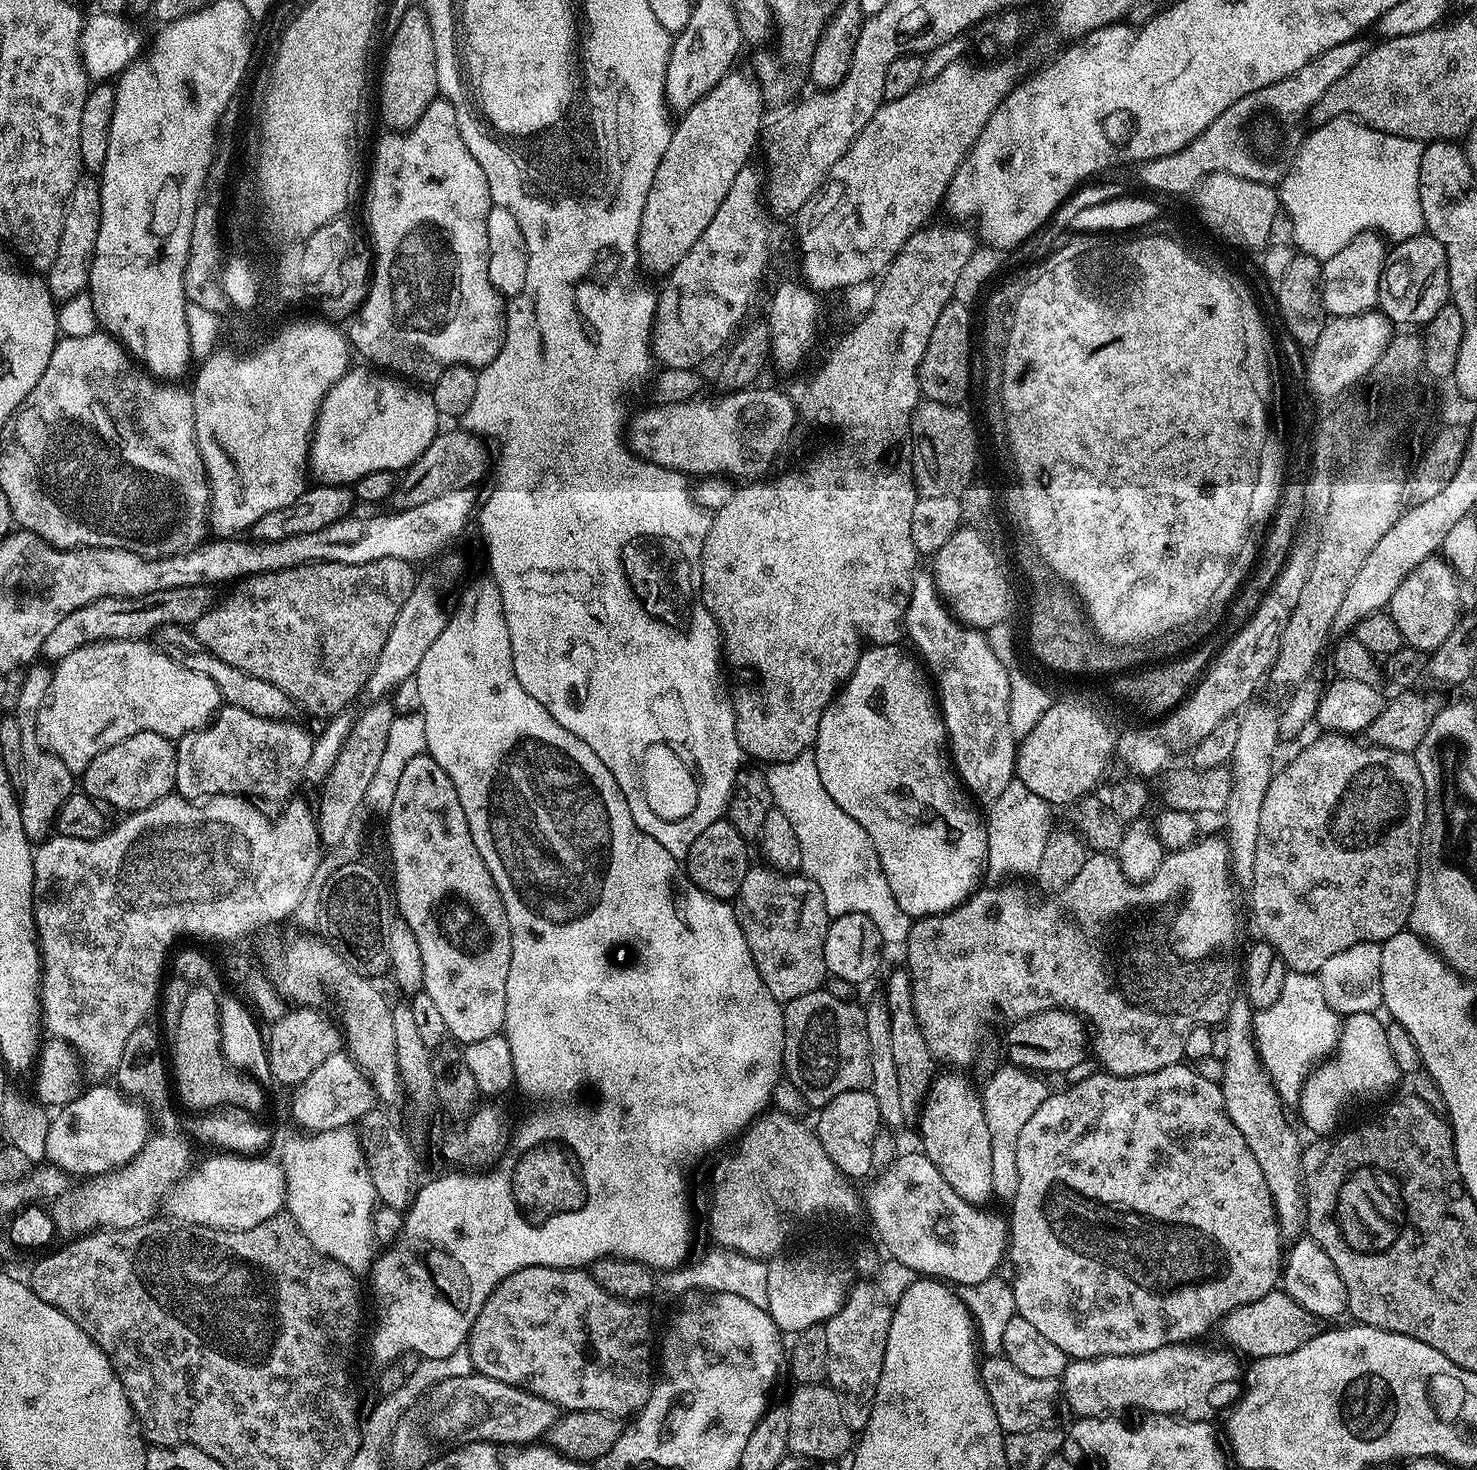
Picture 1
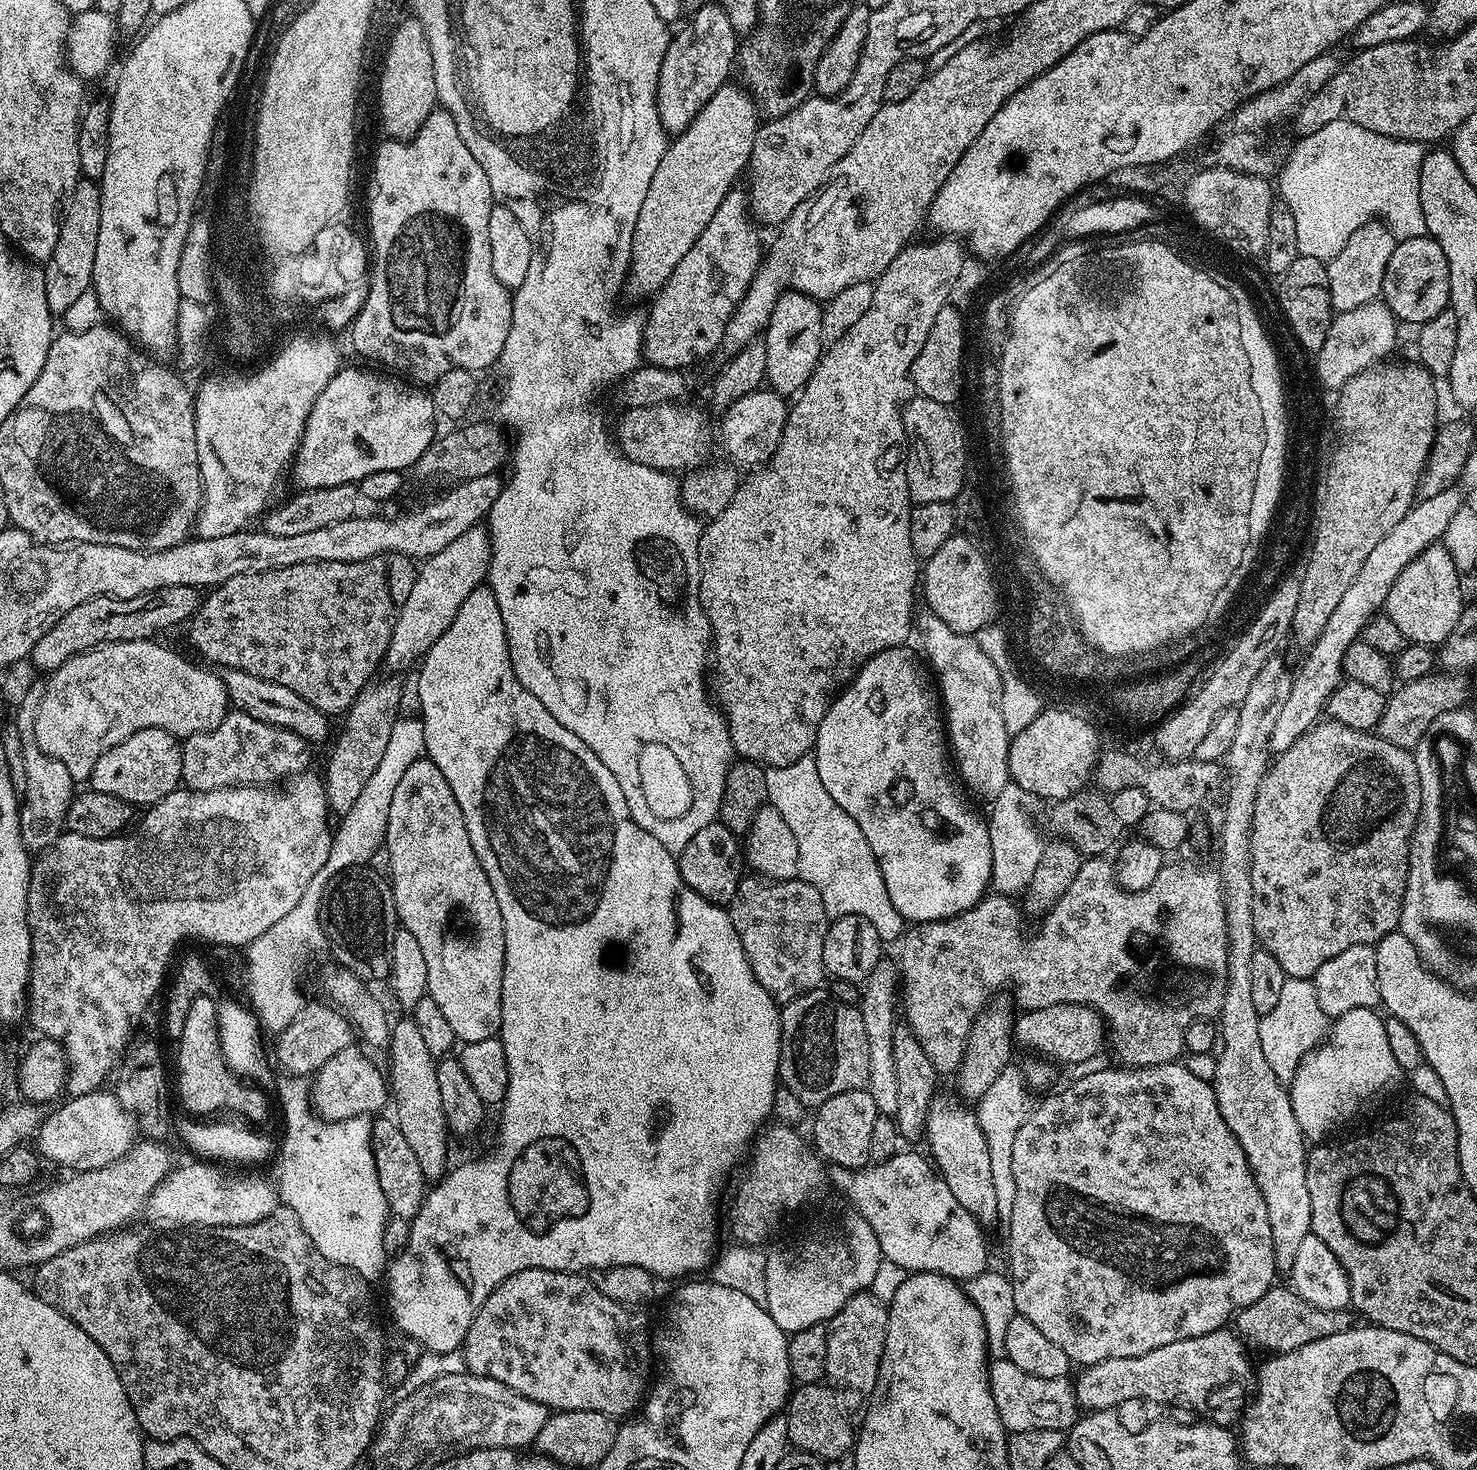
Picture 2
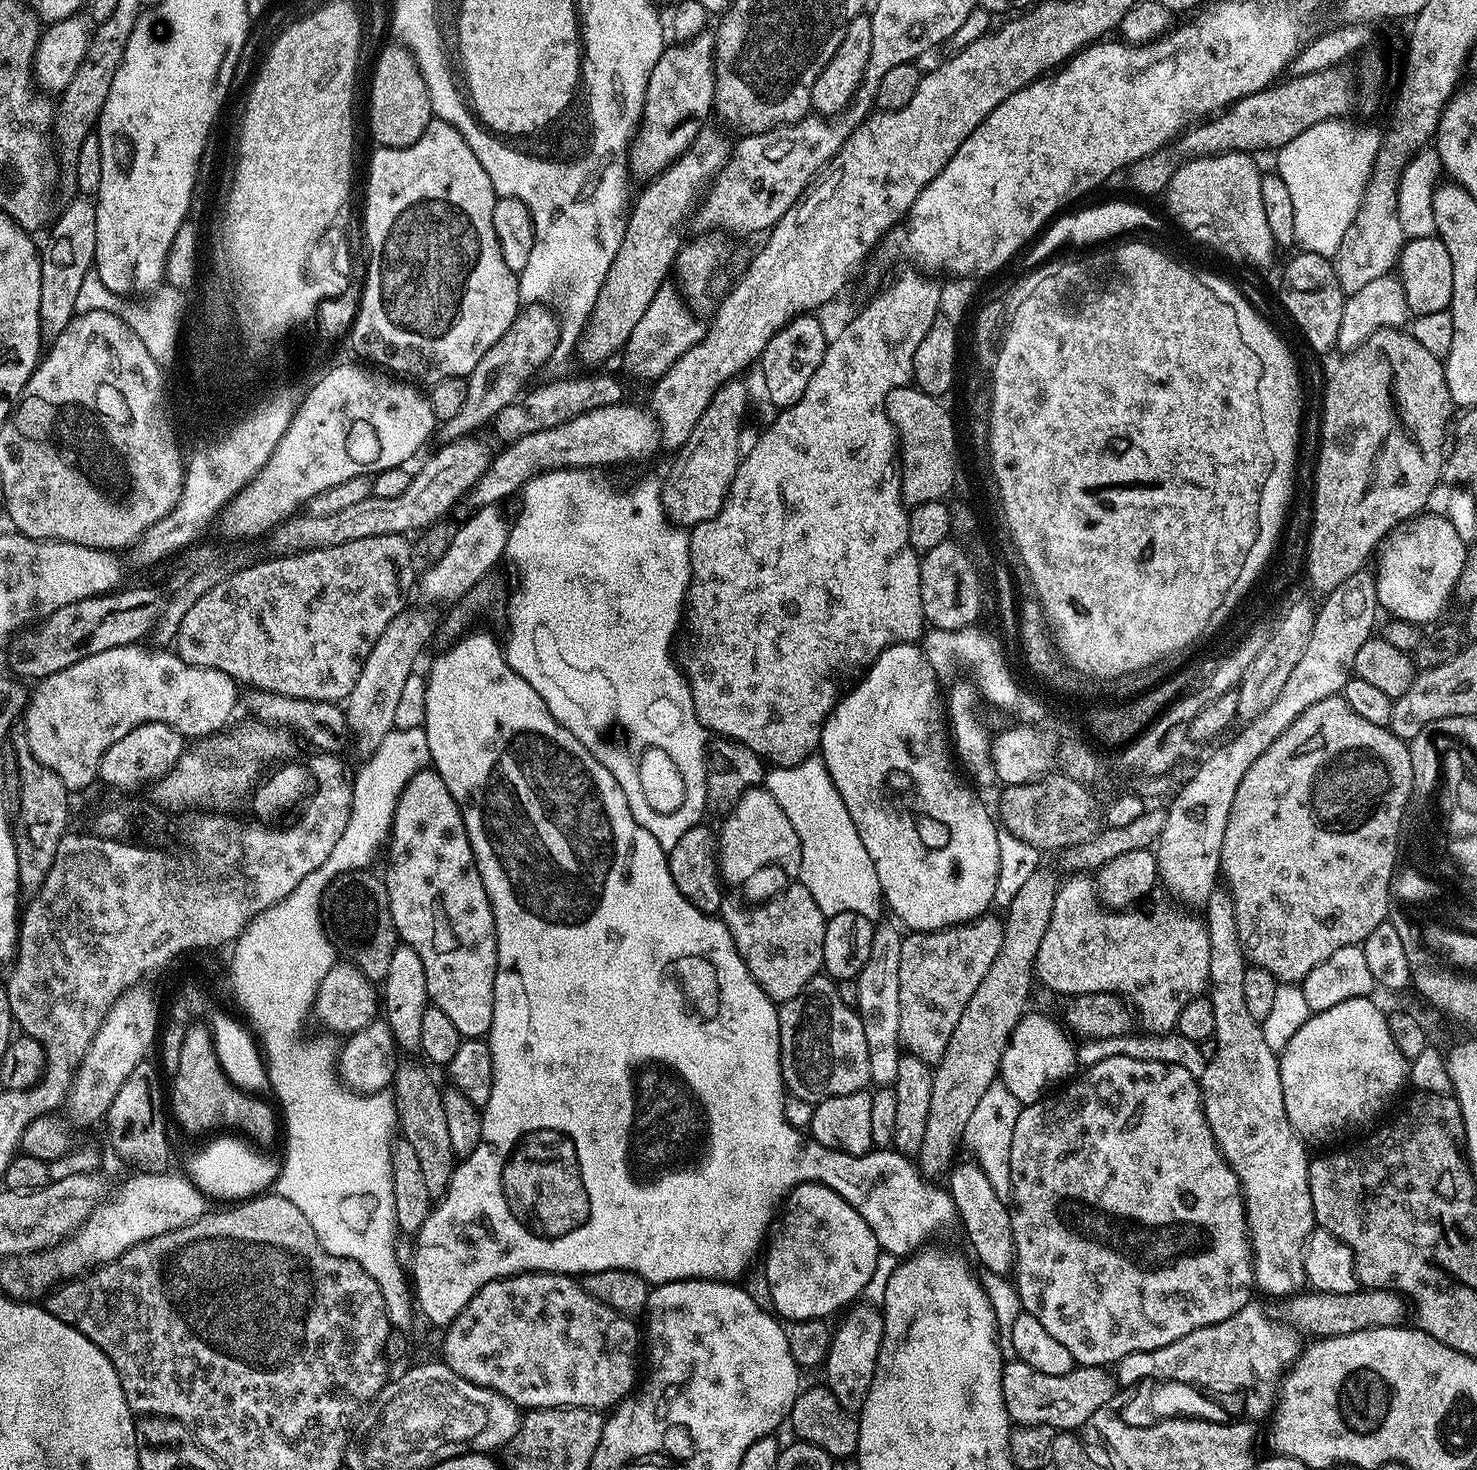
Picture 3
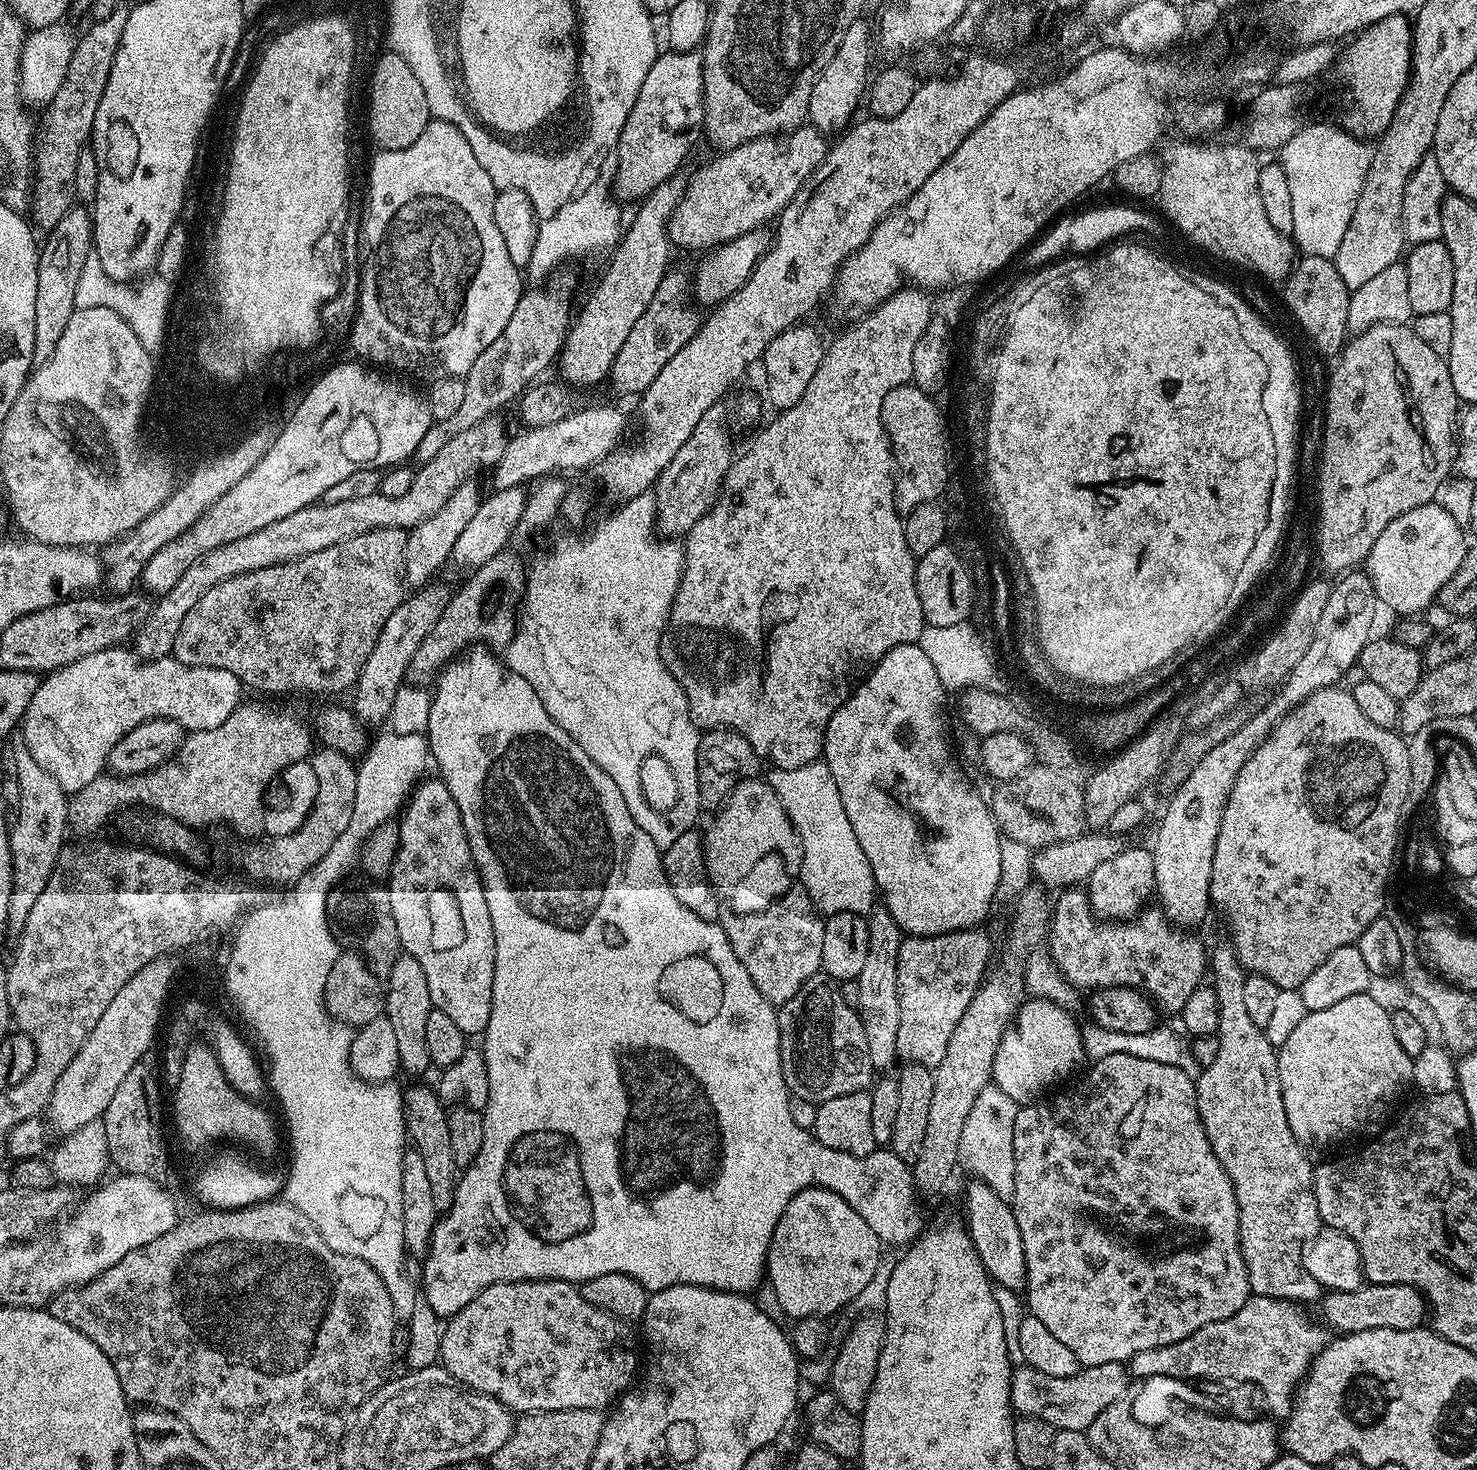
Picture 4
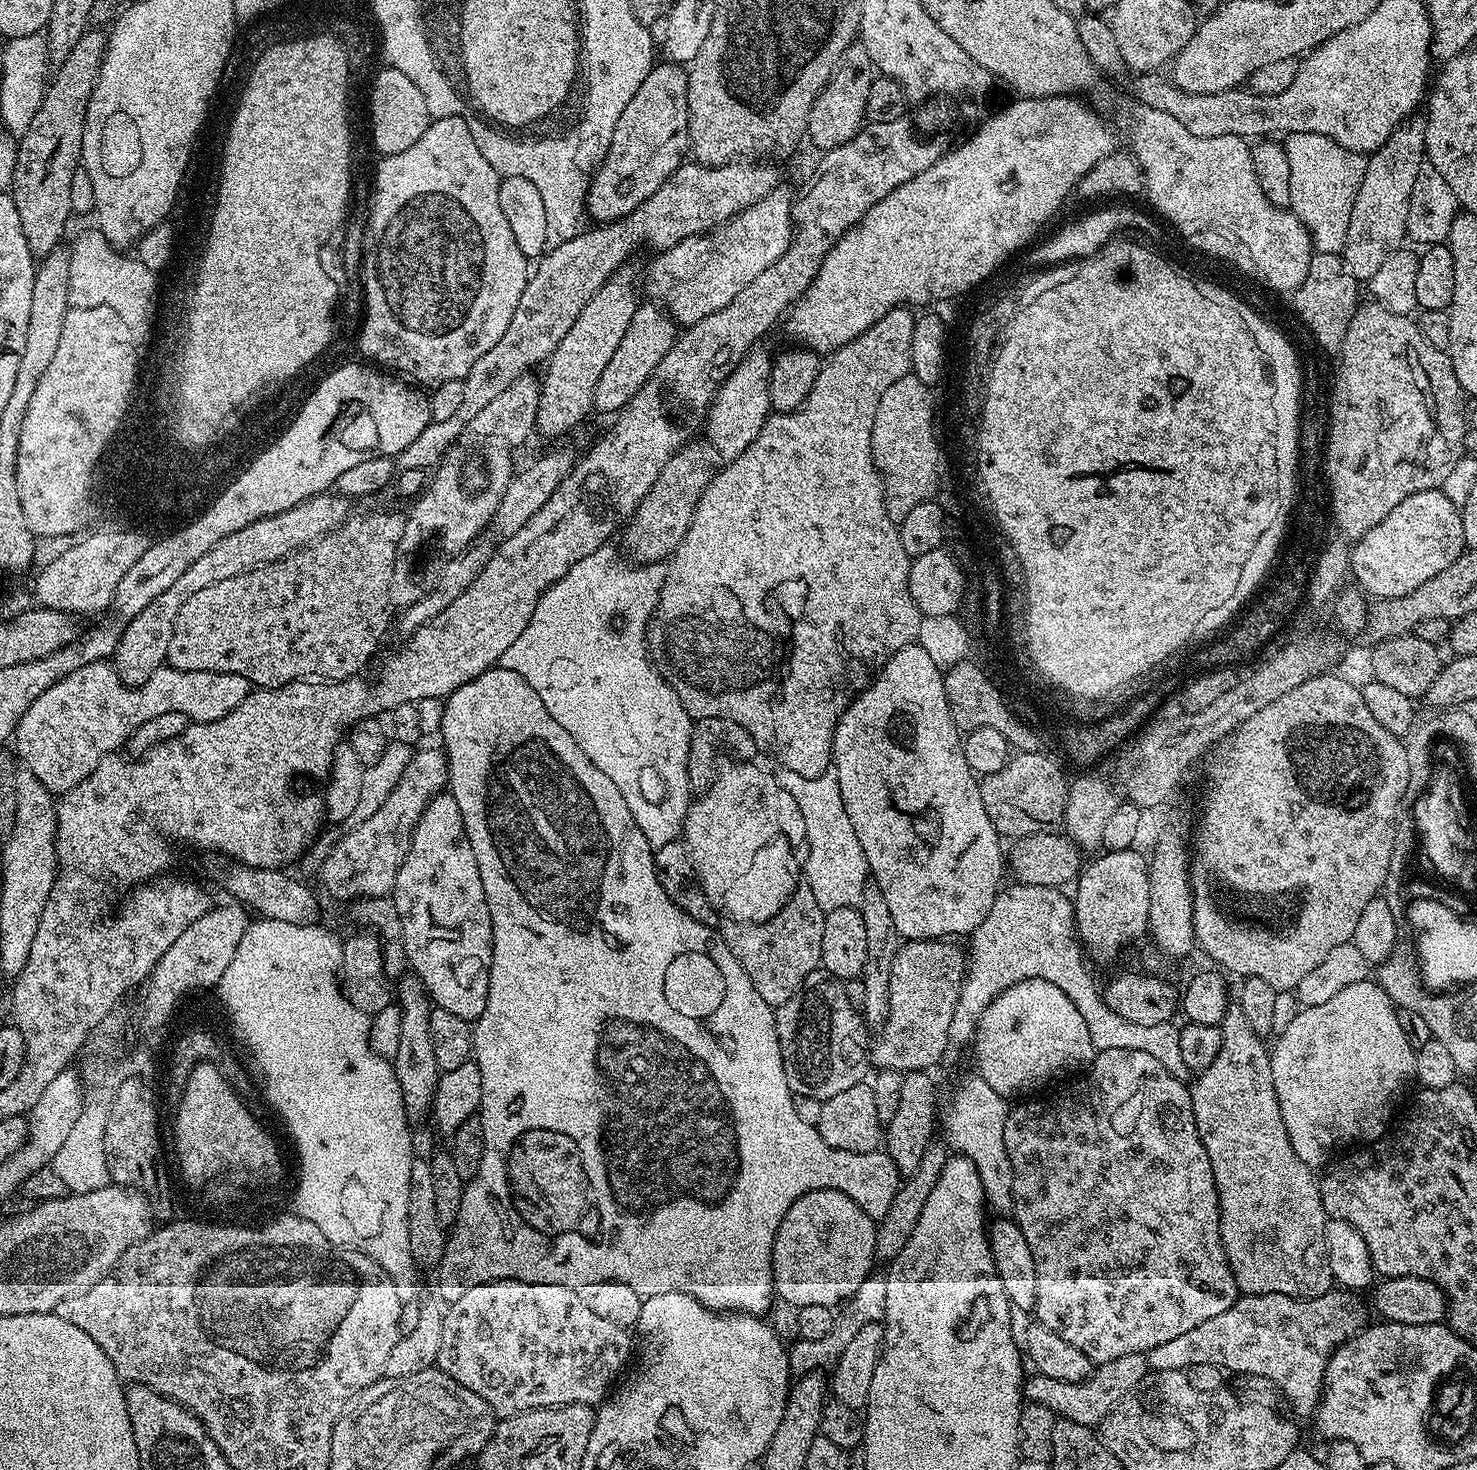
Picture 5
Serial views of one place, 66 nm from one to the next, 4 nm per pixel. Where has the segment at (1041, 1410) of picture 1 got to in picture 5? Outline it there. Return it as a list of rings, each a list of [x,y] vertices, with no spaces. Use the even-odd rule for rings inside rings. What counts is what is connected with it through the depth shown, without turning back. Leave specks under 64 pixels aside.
[[[1145,1353],[1125,1354],[1122,1358],[1114,1358],[1114,1362],[1093,1367],[1092,1374],[1082,1382],[1058,1382],[1058,1378],[1029,1375],[1025,1379],[1022,1396],[1025,1401],[1046,1406],[1059,1419],[1098,1426],[1121,1402],[1135,1393],[1132,1391],[1143,1382],[1144,1375],[1149,1375],[1149,1372]]]

